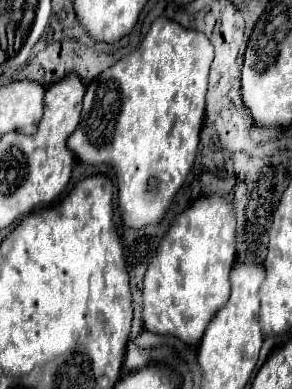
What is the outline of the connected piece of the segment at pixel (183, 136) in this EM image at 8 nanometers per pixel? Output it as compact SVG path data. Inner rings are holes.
M156 18L134 52L88 84L82 118L68 148L84 164L108 164L116 170L124 226L158 224L184 184L198 152L212 58L214 46L202 32Z

